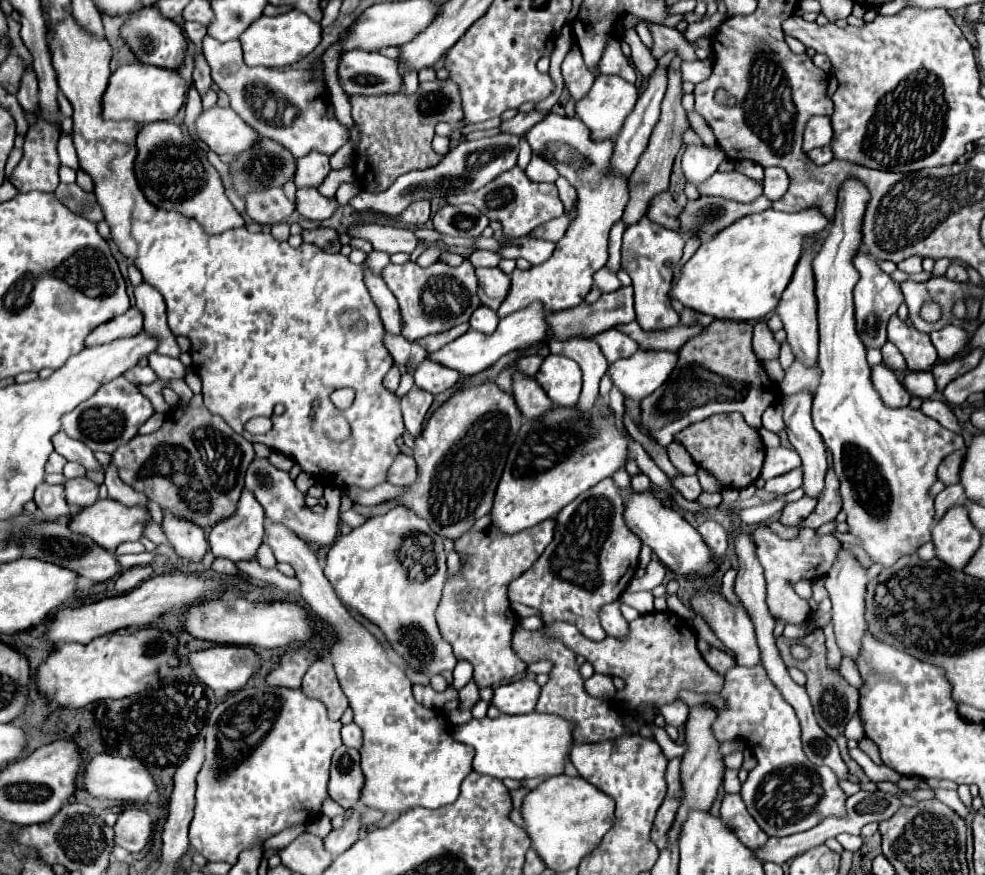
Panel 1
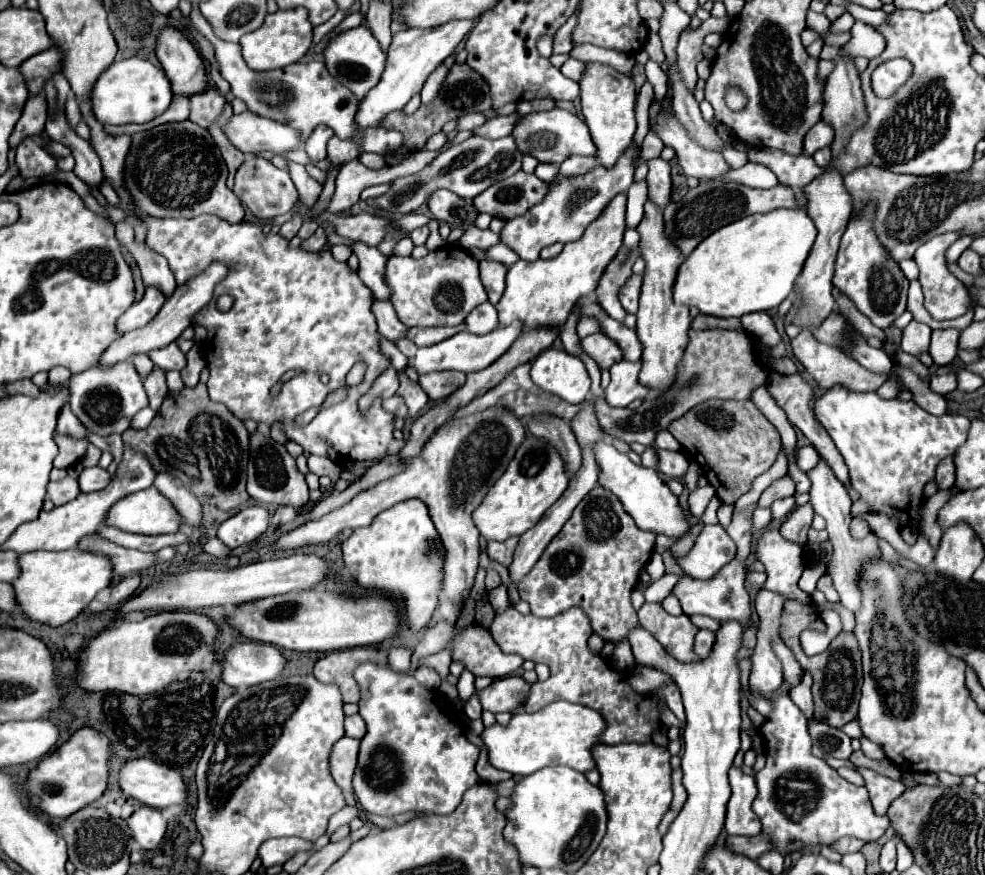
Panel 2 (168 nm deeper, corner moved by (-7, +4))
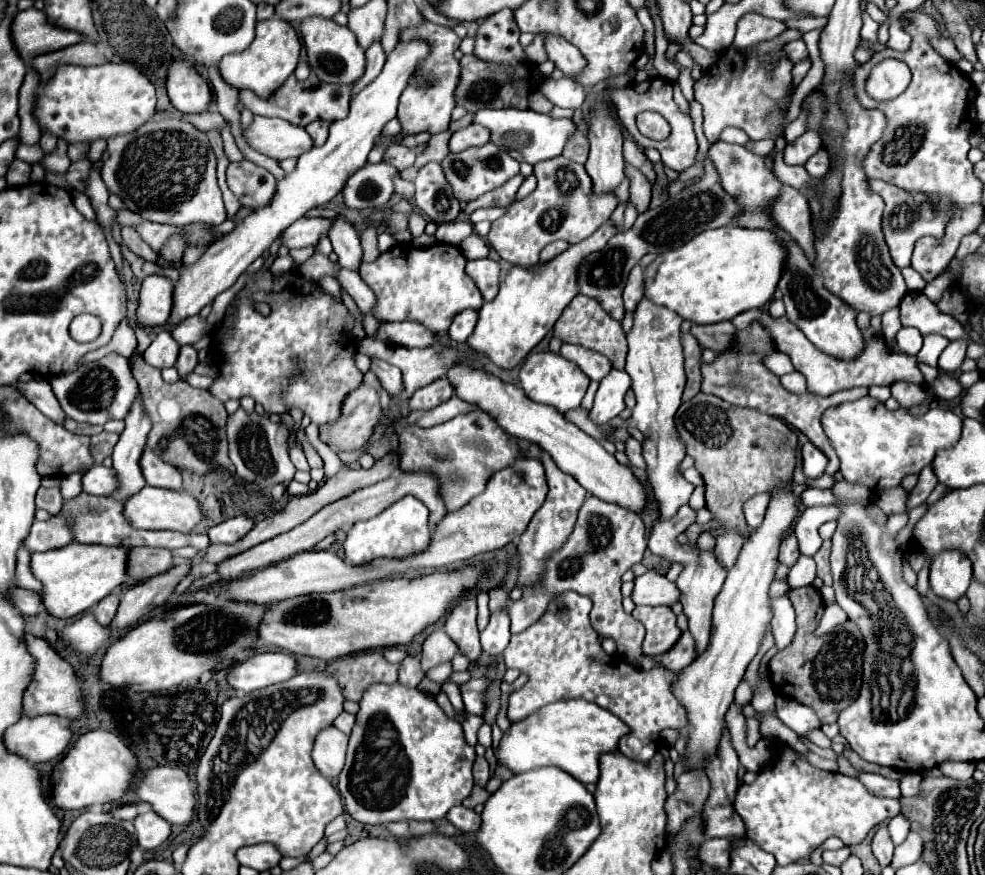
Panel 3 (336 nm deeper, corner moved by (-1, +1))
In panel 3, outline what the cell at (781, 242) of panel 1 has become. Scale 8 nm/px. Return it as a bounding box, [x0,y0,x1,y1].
[645,225,787,323]

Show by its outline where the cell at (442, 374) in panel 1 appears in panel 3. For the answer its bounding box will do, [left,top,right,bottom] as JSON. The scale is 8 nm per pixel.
[409,377,455,411]

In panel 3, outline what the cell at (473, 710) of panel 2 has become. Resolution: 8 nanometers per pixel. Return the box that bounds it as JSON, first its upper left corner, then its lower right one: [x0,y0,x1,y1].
[461,713,483,745]

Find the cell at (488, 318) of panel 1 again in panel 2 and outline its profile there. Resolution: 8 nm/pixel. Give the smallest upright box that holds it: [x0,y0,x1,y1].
[465,302,497,334]

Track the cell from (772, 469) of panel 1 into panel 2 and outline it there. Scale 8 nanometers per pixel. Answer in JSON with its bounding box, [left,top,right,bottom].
[797,444,821,472]

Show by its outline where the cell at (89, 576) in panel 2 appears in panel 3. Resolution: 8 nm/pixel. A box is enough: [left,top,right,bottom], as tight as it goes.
[31,543,127,619]

